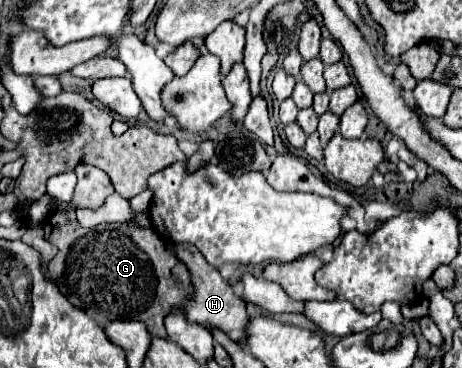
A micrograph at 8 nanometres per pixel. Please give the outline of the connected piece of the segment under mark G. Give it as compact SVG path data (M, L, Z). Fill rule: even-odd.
M68 204L68 208L52 210L50 216L44 218L42 228L46 232L46 240L58 248L58 254L48 264L50 278L58 286L58 290L68 298L70 304L84 310L96 322L106 324L110 320L140 320L146 324L152 336L166 338L164 316L172 308L182 308L184 300L188 300L192 292L188 268L174 256L172 250L166 248L166 242L152 228L134 228L128 224L102 224L96 228L82 228L76 222L76 204Z

